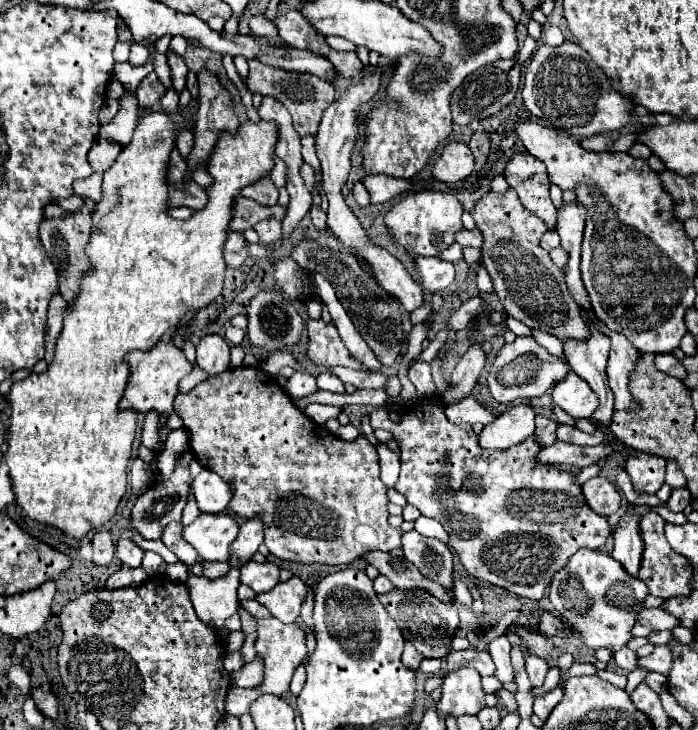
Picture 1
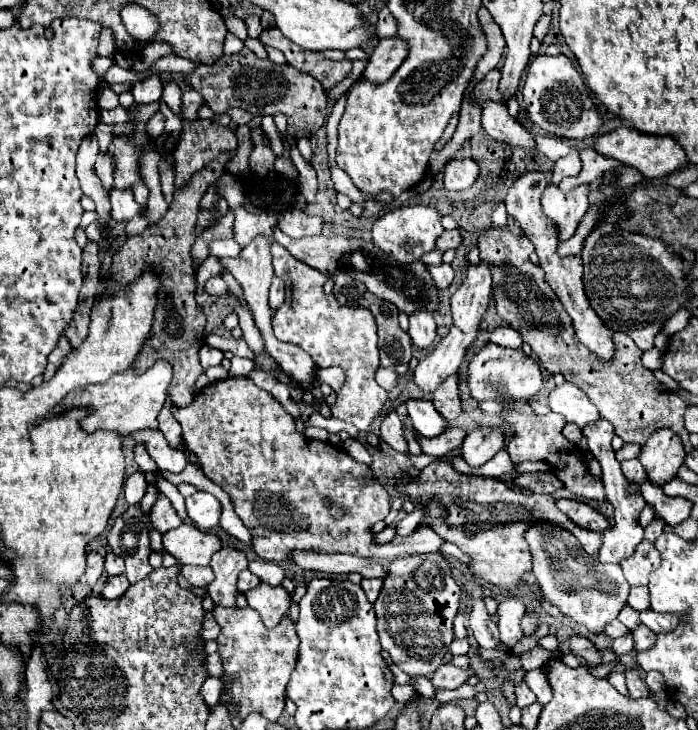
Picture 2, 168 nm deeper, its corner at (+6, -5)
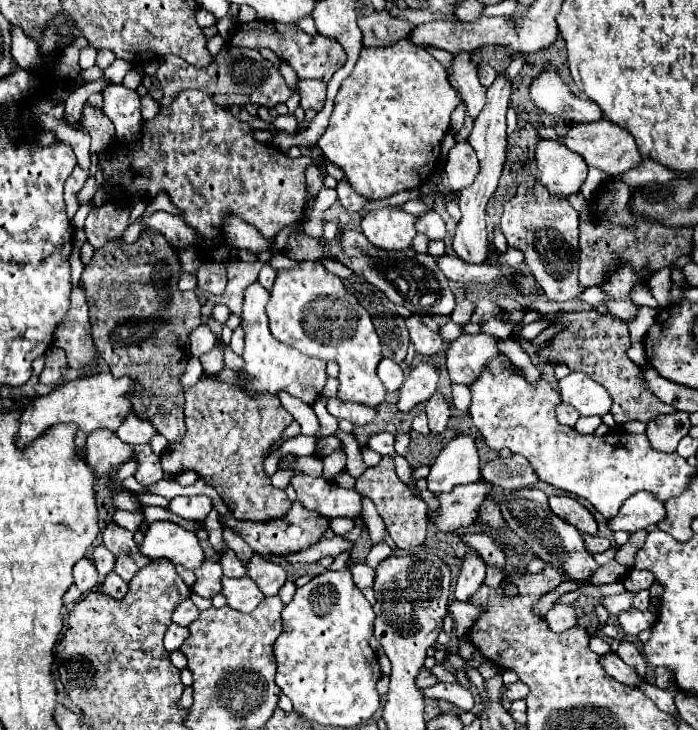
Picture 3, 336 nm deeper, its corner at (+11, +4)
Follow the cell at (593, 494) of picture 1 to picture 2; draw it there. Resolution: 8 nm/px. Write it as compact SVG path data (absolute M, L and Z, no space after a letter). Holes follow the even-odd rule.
M561 498L557 500L557 508L561 512L565 512L573 522L577 522L579 526L593 530L593 532L603 532L609 528L609 520L595 510L593 506L579 502L579 500L571 500L571 498Z

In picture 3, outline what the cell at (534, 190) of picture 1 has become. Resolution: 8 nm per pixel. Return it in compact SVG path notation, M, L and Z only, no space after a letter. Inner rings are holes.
M524 181L518 187L518 193L504 205L502 233L508 241L508 247L520 249L524 253L528 271L534 275L536 283L542 287L548 299L568 301L582 293L584 287L578 283L576 273L576 261L580 257L578 213L566 199L548 195L548 189L544 189L540 181ZM562 219L568 219L568 223Z

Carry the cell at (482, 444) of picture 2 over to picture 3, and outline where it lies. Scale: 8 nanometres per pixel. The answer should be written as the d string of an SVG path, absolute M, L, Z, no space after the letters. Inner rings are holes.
M458 435L436 457L428 475L428 489L438 495L452 491L456 485L476 483L478 479L480 465L476 439L470 435Z

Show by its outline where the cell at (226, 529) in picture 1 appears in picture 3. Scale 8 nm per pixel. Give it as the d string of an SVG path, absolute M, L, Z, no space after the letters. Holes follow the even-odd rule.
M156 521L148 525L138 549L148 559L168 559L172 565L184 565L194 571L204 561L198 537L172 521Z

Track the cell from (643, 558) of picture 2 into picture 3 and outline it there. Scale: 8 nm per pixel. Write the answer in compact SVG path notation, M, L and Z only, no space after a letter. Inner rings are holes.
M616 561L606 563L604 567L598 567L596 573L592 575L592 585L604 585L604 583L616 583L616 581L624 581L628 569Z

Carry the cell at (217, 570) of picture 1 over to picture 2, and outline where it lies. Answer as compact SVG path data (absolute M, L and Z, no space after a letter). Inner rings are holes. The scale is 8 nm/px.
M183 566L181 574L185 576L185 580L191 586L197 586L197 588L207 588L209 582L213 582L213 570L209 570L209 566L207 568L201 568L201 566Z

